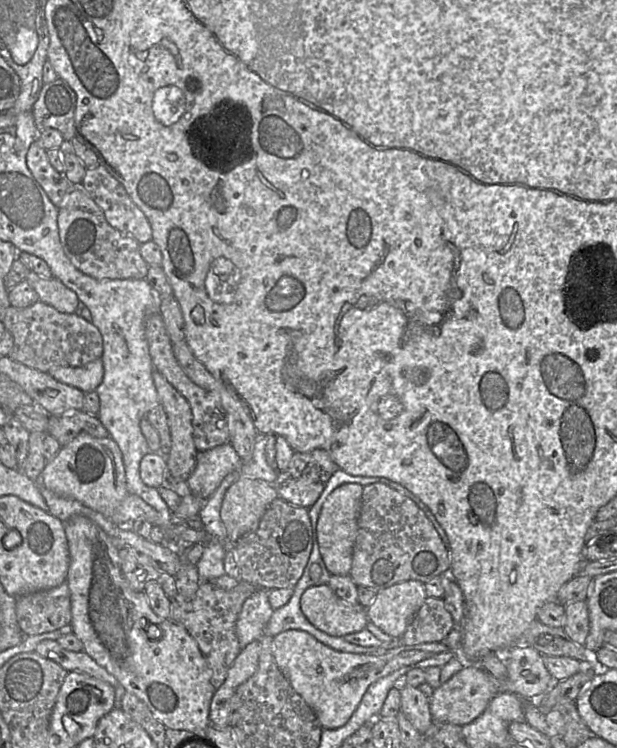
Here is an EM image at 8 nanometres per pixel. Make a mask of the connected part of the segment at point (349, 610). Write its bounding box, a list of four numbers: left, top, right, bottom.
[300,585,369,637]

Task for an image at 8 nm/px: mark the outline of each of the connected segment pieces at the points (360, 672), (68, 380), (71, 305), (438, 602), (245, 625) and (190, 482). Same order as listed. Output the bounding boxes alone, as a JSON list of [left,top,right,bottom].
[[273,630,436,730],[47,358,104,393],[26,271,80,313],[401,597,454,646],[236,588,274,650],[186,443,243,500]]

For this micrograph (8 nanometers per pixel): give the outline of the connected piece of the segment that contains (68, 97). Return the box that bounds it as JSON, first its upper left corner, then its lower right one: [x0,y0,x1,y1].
[32,79,76,140]

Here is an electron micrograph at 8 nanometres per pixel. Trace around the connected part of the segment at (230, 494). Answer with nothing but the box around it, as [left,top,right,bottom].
[220,477,278,543]

